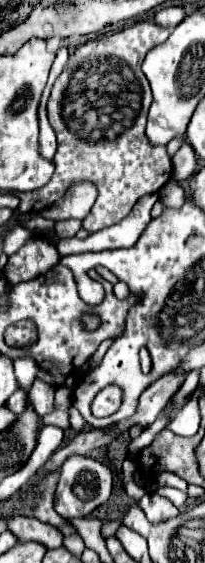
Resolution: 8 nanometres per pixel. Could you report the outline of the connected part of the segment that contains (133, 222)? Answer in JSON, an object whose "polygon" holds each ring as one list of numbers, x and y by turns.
{"polygon":[[158,193,148,194,142,197,134,205,133,209,123,221,97,231,89,235,87,239,61,239,57,245,59,255,69,255,69,253,83,253,83,251,111,251,119,247,131,247,137,243,141,237,143,229,152,220,151,209,159,200]]}

